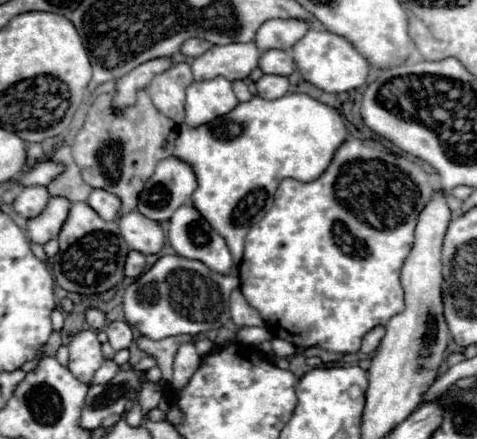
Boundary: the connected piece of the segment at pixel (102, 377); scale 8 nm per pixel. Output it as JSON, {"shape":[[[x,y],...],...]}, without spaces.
{"shape":[[[109,359],[97,369],[97,373],[93,377],[93,383],[109,383],[115,377],[117,371],[119,371],[119,365],[113,359]]]}

